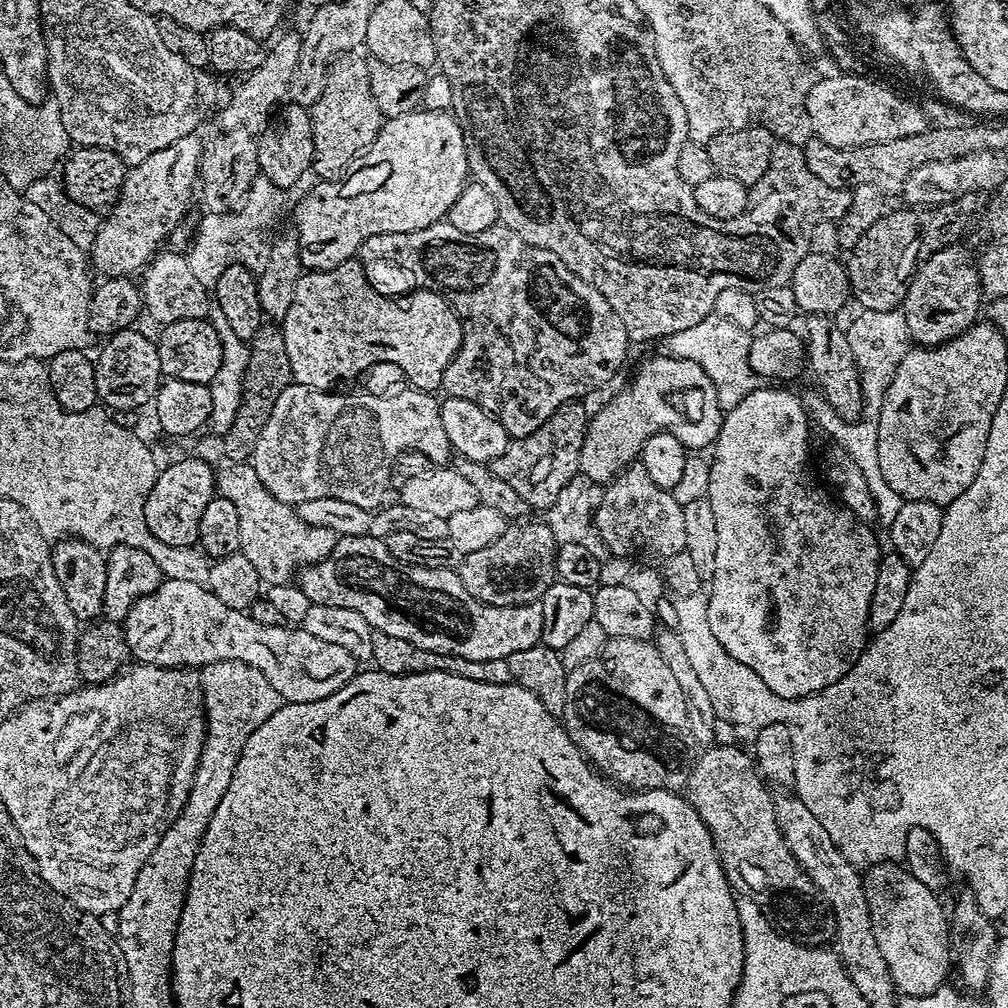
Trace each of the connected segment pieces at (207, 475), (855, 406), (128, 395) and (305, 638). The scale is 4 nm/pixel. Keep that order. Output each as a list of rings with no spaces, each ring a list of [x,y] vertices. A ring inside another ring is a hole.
[[[180,460],[156,477],[156,485],[144,504],[146,524],[150,534],[174,548],[191,548],[200,539],[200,523],[206,506],[217,495],[217,473],[204,460]]]
[[[813,315],[803,321],[808,364],[810,372],[812,368],[820,383],[820,392],[824,395],[821,397],[836,411],[837,417],[844,422],[856,422],[861,419],[860,411],[866,408],[864,391],[860,385],[860,369],[856,367],[856,359],[850,350],[847,331],[843,327],[839,328],[834,321],[832,316]]]
[[[135,327],[127,328],[121,332],[116,332],[105,344],[104,349],[100,352],[100,357],[95,357],[96,365],[96,394],[101,405],[107,406],[109,409],[117,408],[120,412],[132,412],[135,408],[144,408],[153,403],[157,392],[160,390],[164,371],[162,370],[162,362],[158,358],[158,350],[156,349],[157,341],[152,340],[142,333],[136,332]]]
[[[165,579],[159,590],[144,596],[129,610],[128,617],[122,621],[122,631],[133,661],[153,664],[159,668],[204,670],[209,665],[236,660],[239,664],[249,664],[254,670],[261,672],[270,686],[278,690],[281,701],[289,704],[318,702],[330,698],[358,674],[358,661],[346,650],[342,650],[342,646],[330,646],[330,642],[314,638],[314,634],[310,634],[302,626],[275,628],[272,624],[259,624],[248,615],[247,611],[226,606],[226,602],[222,602],[222,598],[213,594],[208,586]]]

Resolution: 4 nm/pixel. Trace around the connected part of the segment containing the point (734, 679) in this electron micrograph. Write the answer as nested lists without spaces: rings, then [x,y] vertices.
[[[707,595],[680,600],[676,609],[682,650],[686,650],[691,664],[694,665],[694,671],[702,681],[702,687],[706,689],[717,717],[721,721],[733,720],[736,724],[753,724],[753,729],[756,730],[774,724],[776,704],[784,704],[787,699],[778,698],[778,694],[774,694],[770,686],[766,686],[766,682],[762,682],[762,678],[754,674],[754,670],[735,660],[718,642],[718,638],[714,638],[714,630],[710,630]]]

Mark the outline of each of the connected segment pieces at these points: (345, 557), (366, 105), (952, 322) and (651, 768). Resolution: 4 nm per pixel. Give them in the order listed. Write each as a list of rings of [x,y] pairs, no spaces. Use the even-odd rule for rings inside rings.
[[[376,534],[345,536],[337,539],[336,549],[327,560],[319,560],[302,568],[298,574],[298,586],[311,604],[342,606],[342,610],[358,610],[372,629],[385,632],[394,638],[406,638],[422,650],[437,652],[443,656],[466,658],[474,662],[507,660],[518,650],[530,650],[541,643],[542,606],[537,602],[517,608],[499,608],[478,602],[464,589],[459,571],[452,568],[427,566],[401,566],[392,558],[392,551]]]
[[[344,58],[331,65],[328,81],[324,83],[324,92],[320,95],[320,101],[313,104],[310,109],[314,150],[316,151],[314,172],[315,174],[317,172],[320,175],[317,177],[324,182],[341,179],[371,149],[372,143],[380,137],[380,127],[384,125],[386,119],[378,110],[378,102],[374,102],[374,94],[371,93],[369,61],[348,59],[352,58]]]
[[[942,247],[921,263],[908,284],[902,305],[902,319],[910,336],[921,348],[937,348],[947,340],[962,335],[981,319],[982,285],[975,267],[960,264],[959,247]]]
[[[628,638],[609,639],[608,645],[600,653],[599,660],[591,660],[583,668],[574,668],[568,672],[566,682],[566,706],[562,717],[564,728],[568,731],[568,737],[576,743],[577,748],[584,755],[585,760],[604,777],[605,780],[624,788],[634,790],[647,790],[650,788],[664,788],[668,792],[679,793],[688,787],[688,776],[692,772],[694,763],[694,741],[690,730],[690,718],[686,710],[686,694],[682,694],[682,686],[678,686],[670,666],[662,659],[662,654],[653,643]]]

